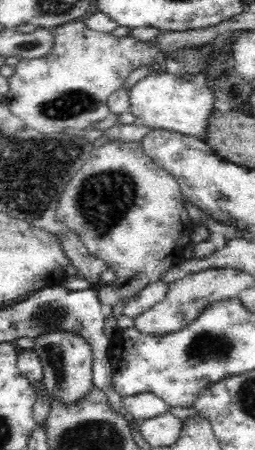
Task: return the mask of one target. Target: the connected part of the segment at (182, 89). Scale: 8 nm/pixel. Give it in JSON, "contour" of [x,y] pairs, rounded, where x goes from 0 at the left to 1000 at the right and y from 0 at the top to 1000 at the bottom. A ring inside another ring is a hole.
{"contour":[[[584,164],[573,173],[549,178],[525,196],[510,196],[502,207],[510,207],[510,247],[529,260],[525,273],[533,278],[694,293],[784,313],[800,313],[800,307],[816,302],[824,262],[831,262],[839,249],[855,247],[839,236],[851,216],[831,200],[816,200],[812,193],[765,191],[753,180],[722,173],[698,178],[678,164]]]}

